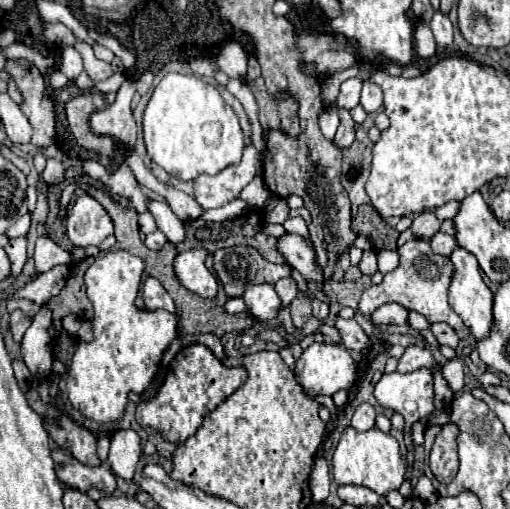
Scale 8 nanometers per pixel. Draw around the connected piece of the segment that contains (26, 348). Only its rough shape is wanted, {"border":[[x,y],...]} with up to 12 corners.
{"border":[[40,308],[20,342],[34,376],[52,372],[52,312]]}

